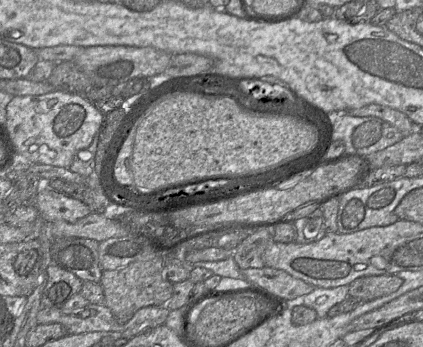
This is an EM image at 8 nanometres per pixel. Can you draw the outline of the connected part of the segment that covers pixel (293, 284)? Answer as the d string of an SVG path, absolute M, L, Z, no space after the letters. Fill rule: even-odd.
M268 266L247 268L242 270L242 274L249 284L258 285L282 298L285 302L298 302L315 288L283 270Z

